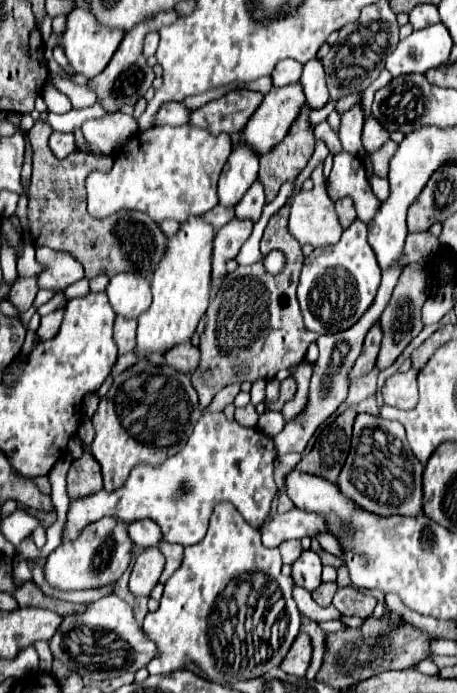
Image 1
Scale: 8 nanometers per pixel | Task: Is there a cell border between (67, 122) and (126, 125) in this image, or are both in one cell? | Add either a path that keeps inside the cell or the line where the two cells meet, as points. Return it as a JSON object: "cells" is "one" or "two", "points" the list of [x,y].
{"cells":"two","points":[[81,129],[82,124],[86,122],[86,120],[101,118],[102,116],[105,116],[107,113]]}

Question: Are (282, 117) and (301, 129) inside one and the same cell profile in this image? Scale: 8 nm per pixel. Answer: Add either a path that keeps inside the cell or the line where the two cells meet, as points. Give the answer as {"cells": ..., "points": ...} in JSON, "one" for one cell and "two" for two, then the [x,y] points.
{"cells":"two","points":[[259,155],[267,154],[286,137],[290,126],[294,123],[301,107],[306,101]]}

